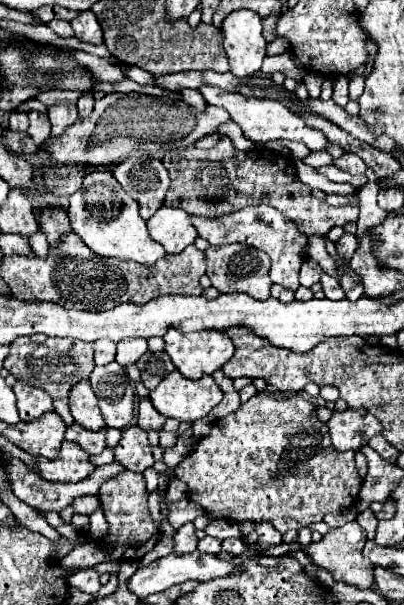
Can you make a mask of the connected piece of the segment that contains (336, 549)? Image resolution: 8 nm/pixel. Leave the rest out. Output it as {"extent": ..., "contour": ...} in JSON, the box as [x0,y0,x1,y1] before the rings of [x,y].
{"extent":[262,521,373,589],"contour":[[[351,521],[339,529],[333,529],[329,531],[327,535],[323,535],[323,539],[319,543],[309,543],[306,547],[302,547],[298,543],[282,543],[281,545],[275,547],[269,547],[269,549],[264,549],[262,551],[263,555],[270,557],[278,557],[279,555],[284,555],[289,551],[295,550],[305,550],[305,553],[323,569],[327,569],[335,581],[343,581],[351,587],[357,587],[357,589],[373,589],[373,565],[367,557],[363,557],[361,549],[367,541],[367,535],[365,531],[359,527],[357,521]]]}

